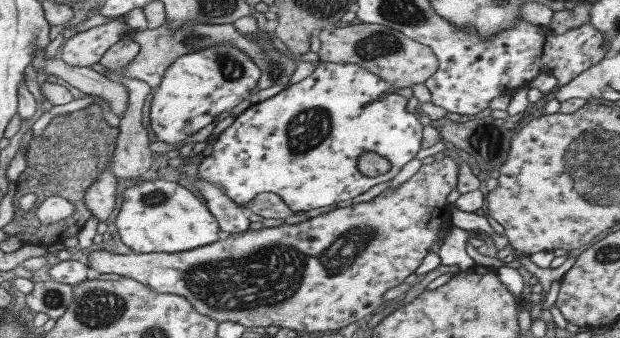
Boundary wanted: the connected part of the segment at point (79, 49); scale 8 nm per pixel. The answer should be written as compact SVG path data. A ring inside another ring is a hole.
M113 20L75 34L61 45L61 62L77 68L90 67L114 43L124 39L123 20Z

